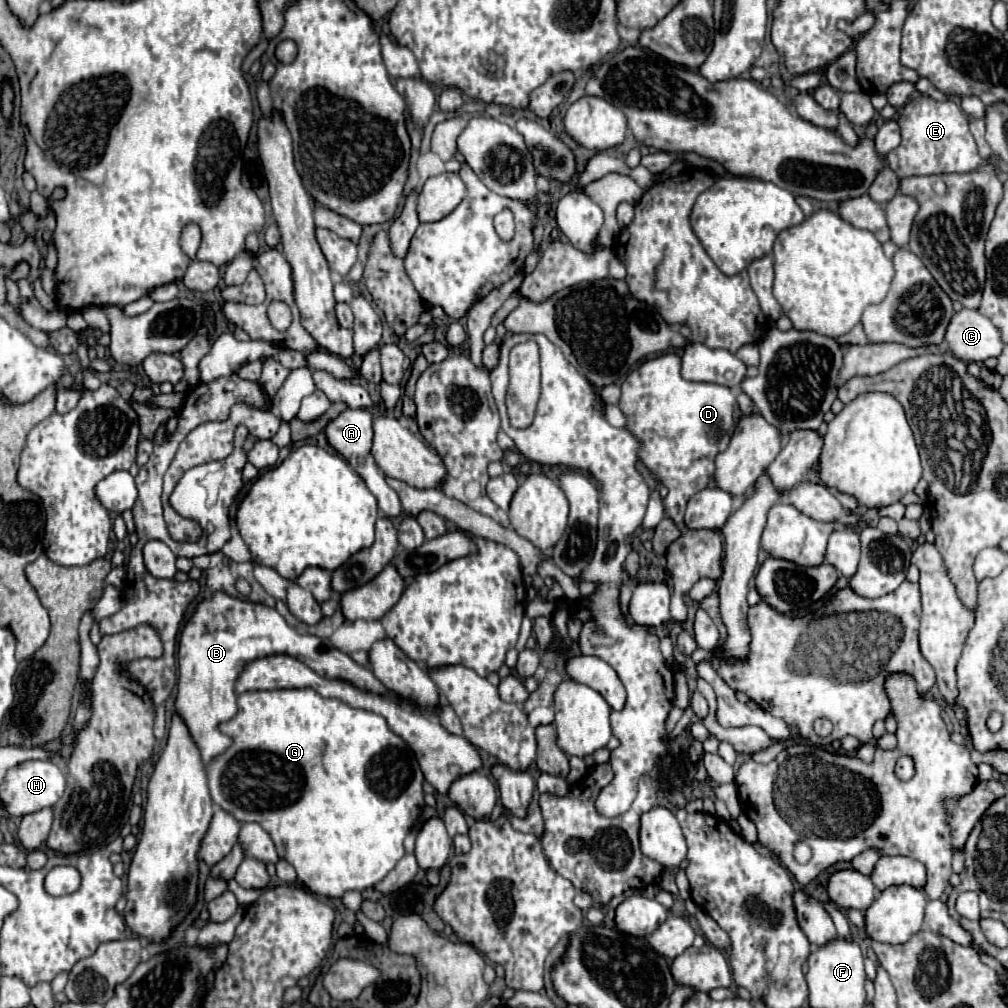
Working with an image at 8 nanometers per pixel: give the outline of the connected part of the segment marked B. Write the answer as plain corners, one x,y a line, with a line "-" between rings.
218,591
210,599
202,599
196,605
196,611
184,625
178,643
176,711
188,725
192,739
198,743
204,763
208,763
232,745
232,739
218,731
218,723
230,721
236,715
234,685
244,665
254,659
278,653
296,657
322,677
344,679
360,689
374,693
388,693
368,667
358,665
350,659
350,655
330,647
330,643
322,637
298,635
276,609
246,599
230,597

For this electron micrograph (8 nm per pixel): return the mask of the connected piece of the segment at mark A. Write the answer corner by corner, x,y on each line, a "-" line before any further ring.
346,409
342,411
336,419
332,419
324,433
326,433
326,439
328,443
342,455
346,457
346,461
350,461
350,465
354,467
354,471
366,481
368,489
374,493
376,501
378,501
378,507
382,509
382,513
386,517
398,517
400,511
402,511
402,505
400,505
400,499
396,495
394,489
388,487
386,479
384,479
384,473
378,469
378,465
374,463
374,457
370,453
370,447
372,447
372,413
368,409

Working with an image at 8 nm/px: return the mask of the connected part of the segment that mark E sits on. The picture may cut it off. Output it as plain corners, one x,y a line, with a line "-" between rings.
916,95
900,109
898,125
902,131
902,143
886,155
888,167
898,177
968,173
982,163
974,137
968,129
968,117
954,99
936,101
928,95

